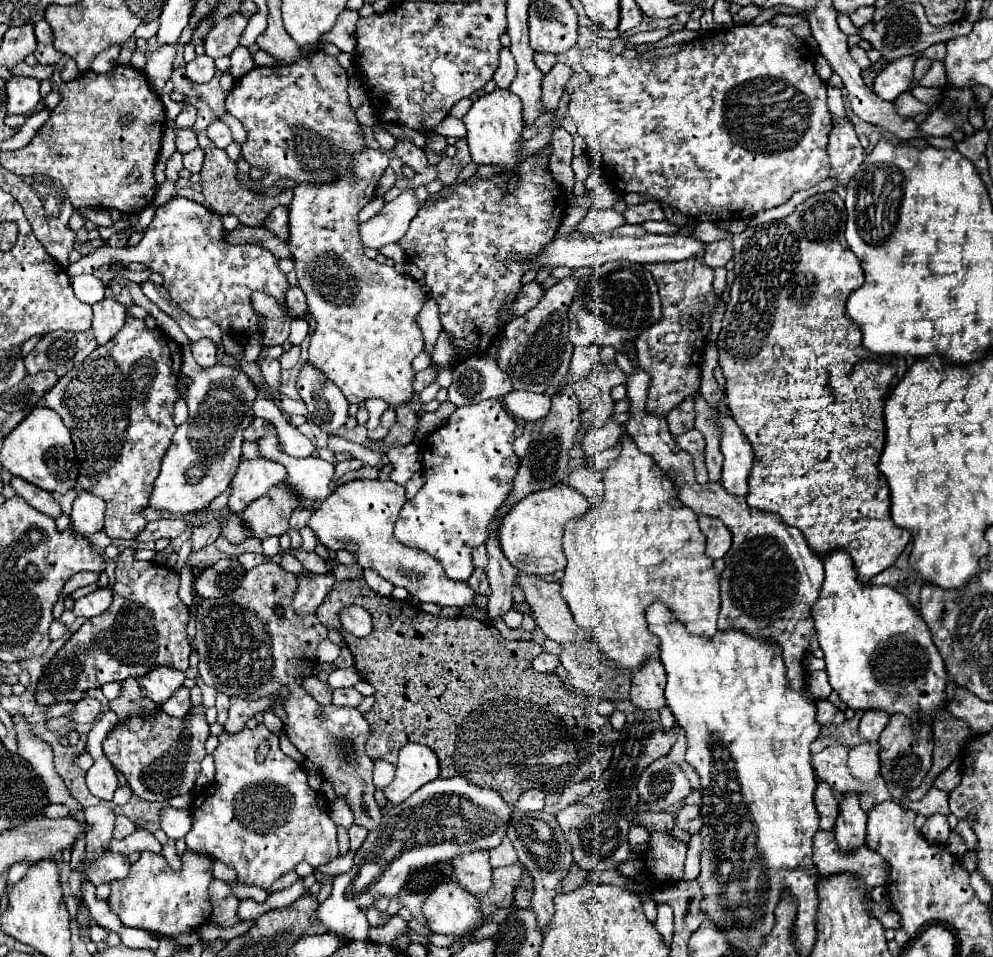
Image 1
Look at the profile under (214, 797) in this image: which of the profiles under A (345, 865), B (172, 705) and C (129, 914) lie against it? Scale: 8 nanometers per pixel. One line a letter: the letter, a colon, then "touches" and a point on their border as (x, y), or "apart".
A: touches (328, 862)
B: apart
C: touches (201, 853)

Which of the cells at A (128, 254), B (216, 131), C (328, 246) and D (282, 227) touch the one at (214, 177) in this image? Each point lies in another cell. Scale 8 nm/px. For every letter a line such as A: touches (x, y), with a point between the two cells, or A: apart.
A: touches (215, 213)
B: touches (212, 142)
C: touches (292, 197)
D: touches (273, 210)

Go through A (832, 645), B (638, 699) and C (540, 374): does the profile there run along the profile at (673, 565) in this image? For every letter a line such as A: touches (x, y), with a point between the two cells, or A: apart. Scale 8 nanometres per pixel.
A: apart
B: touches (645, 659)
C: apart

